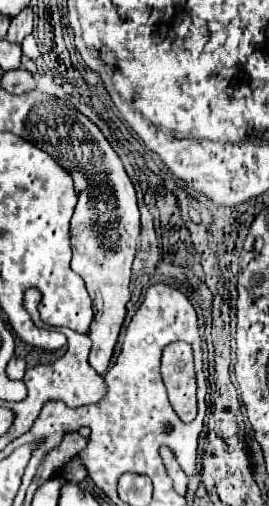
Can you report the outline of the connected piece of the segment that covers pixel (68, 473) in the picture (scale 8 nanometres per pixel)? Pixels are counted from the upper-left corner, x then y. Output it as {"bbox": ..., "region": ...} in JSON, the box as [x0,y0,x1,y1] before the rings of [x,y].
{"bbox":[61,455,87,483],"region":[[[79,455],[75,459],[71,459],[71,463],[67,467],[63,467],[61,477],[65,481],[73,481],[73,483],[81,483],[87,477],[87,469],[83,467],[83,463],[79,463]]]}

